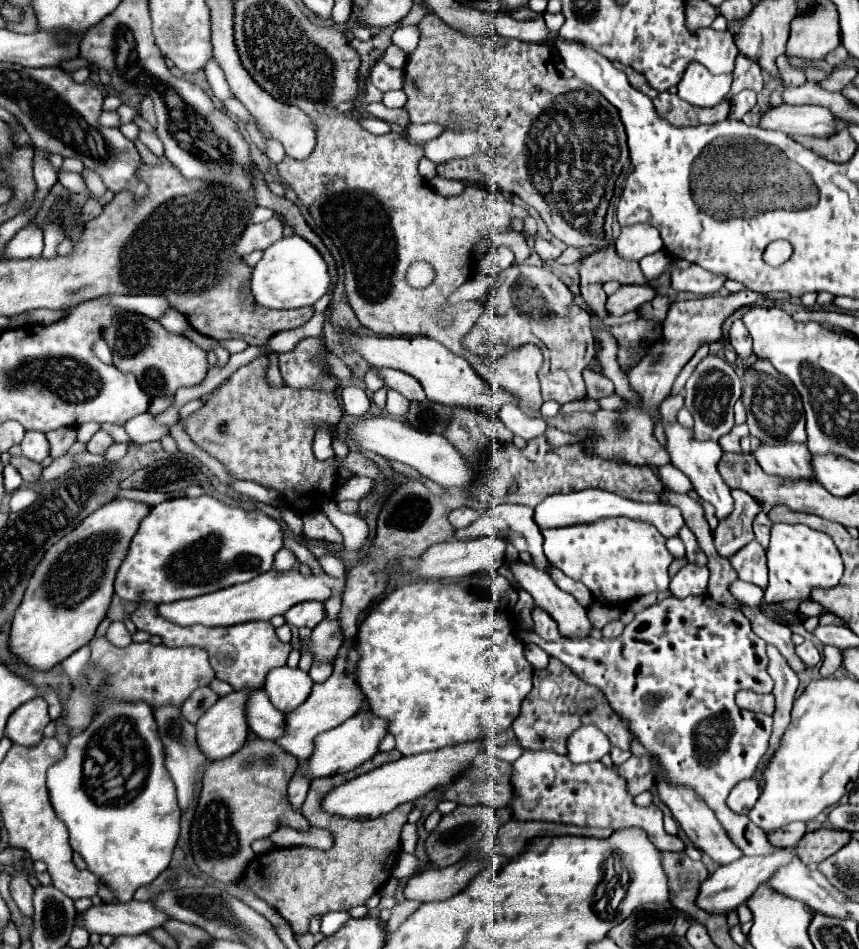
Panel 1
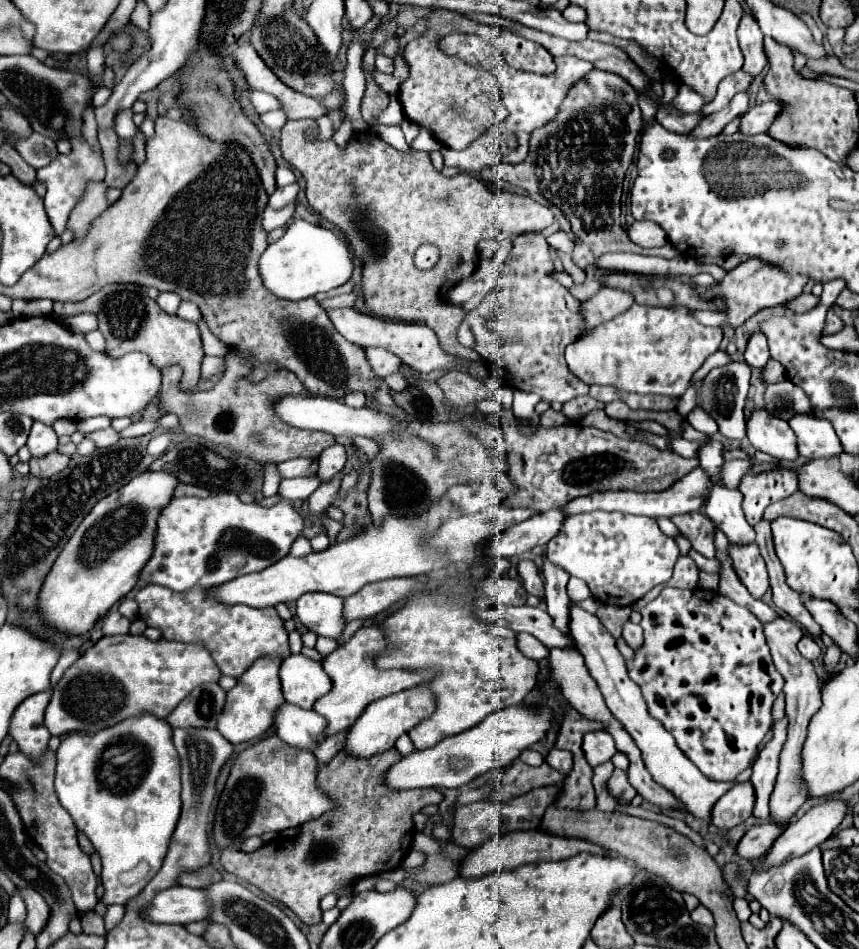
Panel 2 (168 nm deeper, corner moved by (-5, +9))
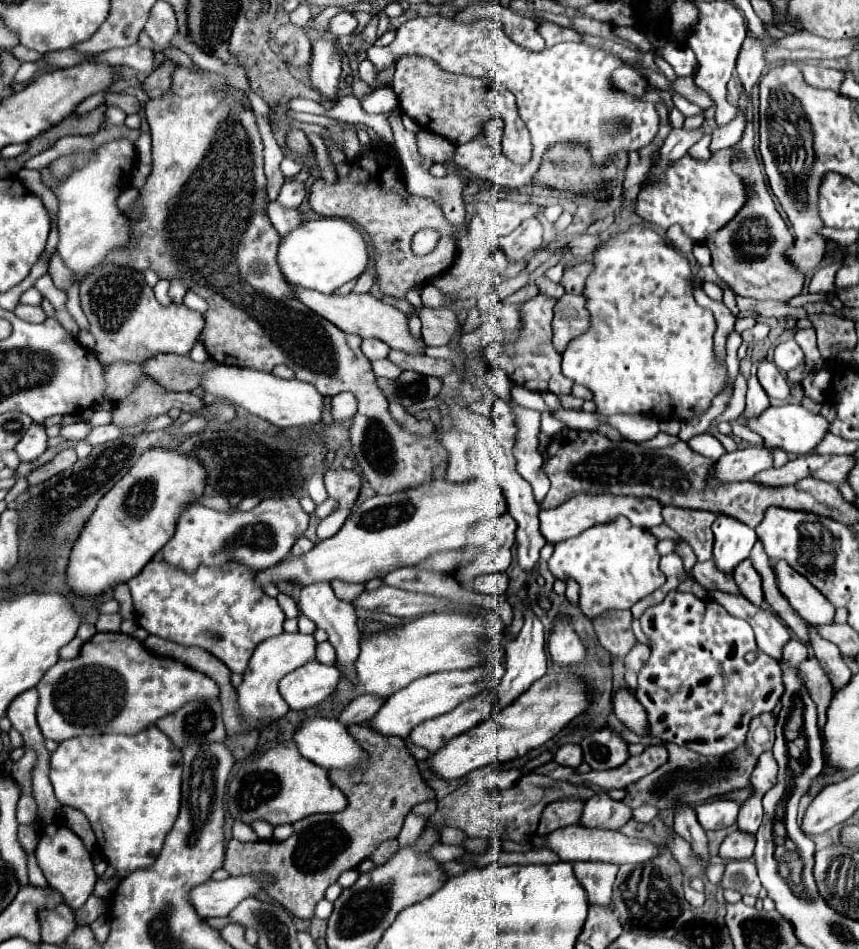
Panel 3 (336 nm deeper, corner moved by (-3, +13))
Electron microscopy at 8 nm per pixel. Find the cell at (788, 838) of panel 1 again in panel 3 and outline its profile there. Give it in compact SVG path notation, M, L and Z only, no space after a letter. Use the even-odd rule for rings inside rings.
M732 831L722 841L720 851L718 851L718 857L724 863L730 863L730 861L746 861L746 859L752 857L752 851L754 851L754 839L748 839L742 833Z

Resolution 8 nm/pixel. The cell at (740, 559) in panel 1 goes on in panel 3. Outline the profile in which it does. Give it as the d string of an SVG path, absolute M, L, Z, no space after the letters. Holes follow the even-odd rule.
M750 559L742 561L742 563L734 569L734 581L736 581L740 593L742 593L746 599L750 599L750 603L756 603L756 607L764 603L762 581L760 581L758 571L752 567Z

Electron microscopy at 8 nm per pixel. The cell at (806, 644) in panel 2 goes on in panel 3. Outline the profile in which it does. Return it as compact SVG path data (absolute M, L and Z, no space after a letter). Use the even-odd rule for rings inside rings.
M792 637L786 647L782 647L782 657L790 663L790 667L798 667L804 659L808 659L808 645Z

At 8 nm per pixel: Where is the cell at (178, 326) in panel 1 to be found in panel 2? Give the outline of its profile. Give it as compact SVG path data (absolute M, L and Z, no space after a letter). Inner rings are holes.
M160 293L160 297L156 299L156 303L168 313L168 315L176 315L178 307L180 307L180 297L176 293Z

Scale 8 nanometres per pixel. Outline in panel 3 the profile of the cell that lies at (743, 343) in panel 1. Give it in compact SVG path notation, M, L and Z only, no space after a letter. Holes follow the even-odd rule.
M766 359L758 367L758 381L760 381L760 385L764 387L764 391L770 399L782 401L790 393L790 387L786 383L784 373L780 373L780 369L774 363L766 361Z

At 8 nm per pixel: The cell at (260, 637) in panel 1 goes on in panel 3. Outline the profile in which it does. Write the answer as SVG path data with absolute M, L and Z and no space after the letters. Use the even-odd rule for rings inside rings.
M152 559L128 581L134 599L134 619L150 635L158 635L184 647L202 647L218 657L232 673L242 675L256 645L268 637L280 635L286 619L278 601L268 597L262 587L254 583L254 573L256 571L250 571L250 567L242 567L242 563L226 563L226 567L198 567L194 575L186 575L180 567L170 567L170 563L162 563L162 559Z

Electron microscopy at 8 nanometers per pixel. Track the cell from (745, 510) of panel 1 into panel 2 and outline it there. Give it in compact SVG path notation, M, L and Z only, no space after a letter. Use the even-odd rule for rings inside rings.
M788 469L758 475L748 473L748 499L744 501L744 515L748 523L756 525L770 503L792 495L796 489L796 475Z

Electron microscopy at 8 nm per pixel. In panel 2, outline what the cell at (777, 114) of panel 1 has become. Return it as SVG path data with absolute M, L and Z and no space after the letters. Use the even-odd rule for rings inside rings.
M768 99L766 103L760 103L760 105L752 107L752 109L748 109L742 115L740 131L748 133L748 135L768 131L768 125L772 125L772 119L776 119L782 105L784 103L780 103L780 99Z

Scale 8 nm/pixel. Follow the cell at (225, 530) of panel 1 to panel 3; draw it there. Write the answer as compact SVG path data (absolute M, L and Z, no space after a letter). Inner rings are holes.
M292 495L270 497L260 501L252 511L220 513L216 509L192 503L180 517L174 537L164 545L162 559L192 573L198 565L222 565L226 561L240 561L250 569L262 571L290 555L292 545L308 529L308 513Z

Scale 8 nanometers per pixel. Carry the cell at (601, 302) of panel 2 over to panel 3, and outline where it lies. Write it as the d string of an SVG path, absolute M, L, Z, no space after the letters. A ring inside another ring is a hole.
M562 295L554 305L552 343L558 353L564 353L568 343L590 327L590 313L584 307L582 295Z

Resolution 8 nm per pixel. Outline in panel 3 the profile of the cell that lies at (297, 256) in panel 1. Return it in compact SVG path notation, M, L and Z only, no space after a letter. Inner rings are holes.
M322 217L316 221L304 221L298 229L280 241L278 265L288 283L320 293L332 293L344 283L358 279L366 271L368 245L350 221L338 217Z

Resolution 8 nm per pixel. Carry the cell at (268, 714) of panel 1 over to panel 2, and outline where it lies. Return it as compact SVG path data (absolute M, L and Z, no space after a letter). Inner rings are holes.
M282 703L274 715L274 727L276 727L276 735L282 741L290 743L292 747L312 751L318 745L316 739L320 731L324 731L326 727L326 719L312 709L306 711L296 705Z

